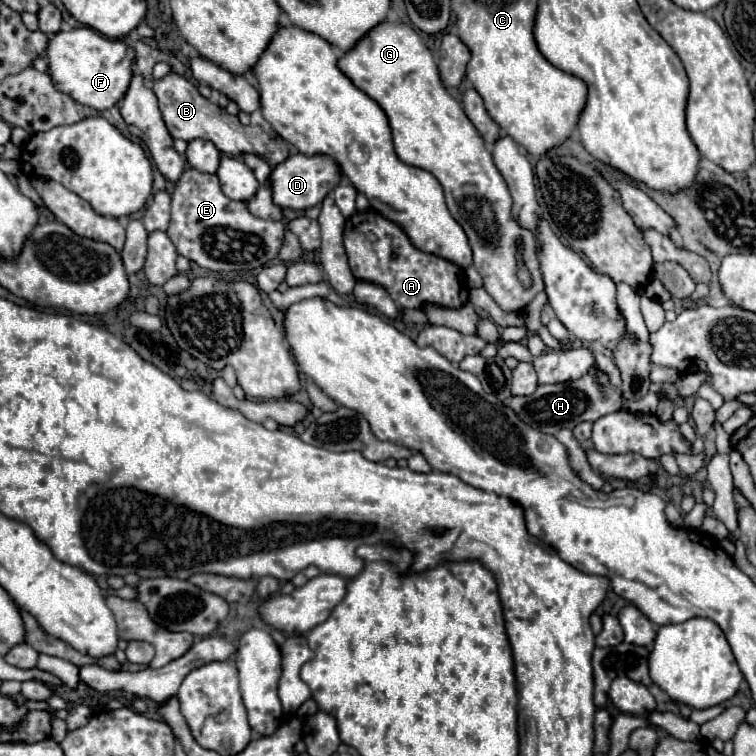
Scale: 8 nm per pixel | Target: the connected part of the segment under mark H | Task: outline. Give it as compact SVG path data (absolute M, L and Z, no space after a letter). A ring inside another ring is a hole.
M597 371L597 375L585 375L577 381L559 383L559 385L539 385L533 395L525 397L511 397L509 407L525 421L529 427L555 435L559 429L567 427L573 429L583 421L597 421L599 417L613 413L621 407L621 393L615 391L609 383L609 379Z

